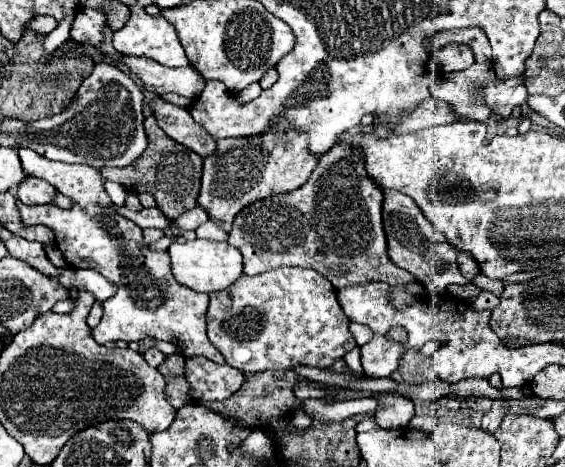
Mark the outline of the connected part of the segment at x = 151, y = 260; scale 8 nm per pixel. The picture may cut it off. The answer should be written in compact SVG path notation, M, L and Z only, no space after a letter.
M19 148L19 158L27 176L47 180L57 192L73 200L69 210L61 210L53 205L27 206L17 198L23 224L45 224L53 228L57 248L63 252L69 266L101 272L107 280L111 280L111 284L117 286L115 296L103 302L103 318L99 326L93 328L93 338L99 344L107 344L117 340L133 342L147 336L175 344L187 358L205 356L217 364L223 364L223 354L205 334L209 296L191 292L191 288L183 288L173 278L169 268L169 252L149 248L143 240L143 230L115 210L115 204L103 190L99 170L85 164L51 162L29 148Z

